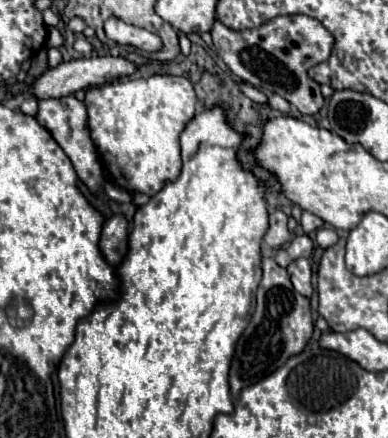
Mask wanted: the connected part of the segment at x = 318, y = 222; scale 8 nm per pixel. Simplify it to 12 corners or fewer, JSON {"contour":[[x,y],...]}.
{"contour":[[308,211],[302,213],[304,233],[316,231],[324,225],[320,217]]}

